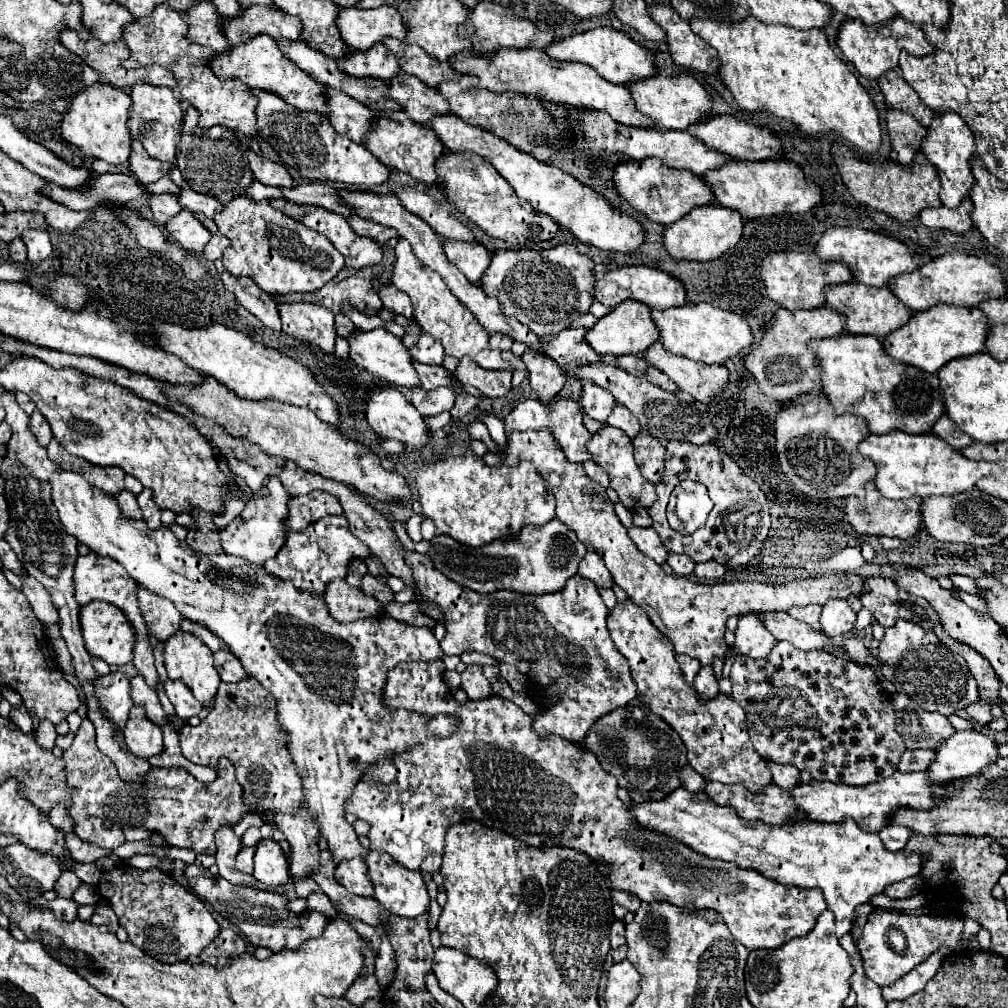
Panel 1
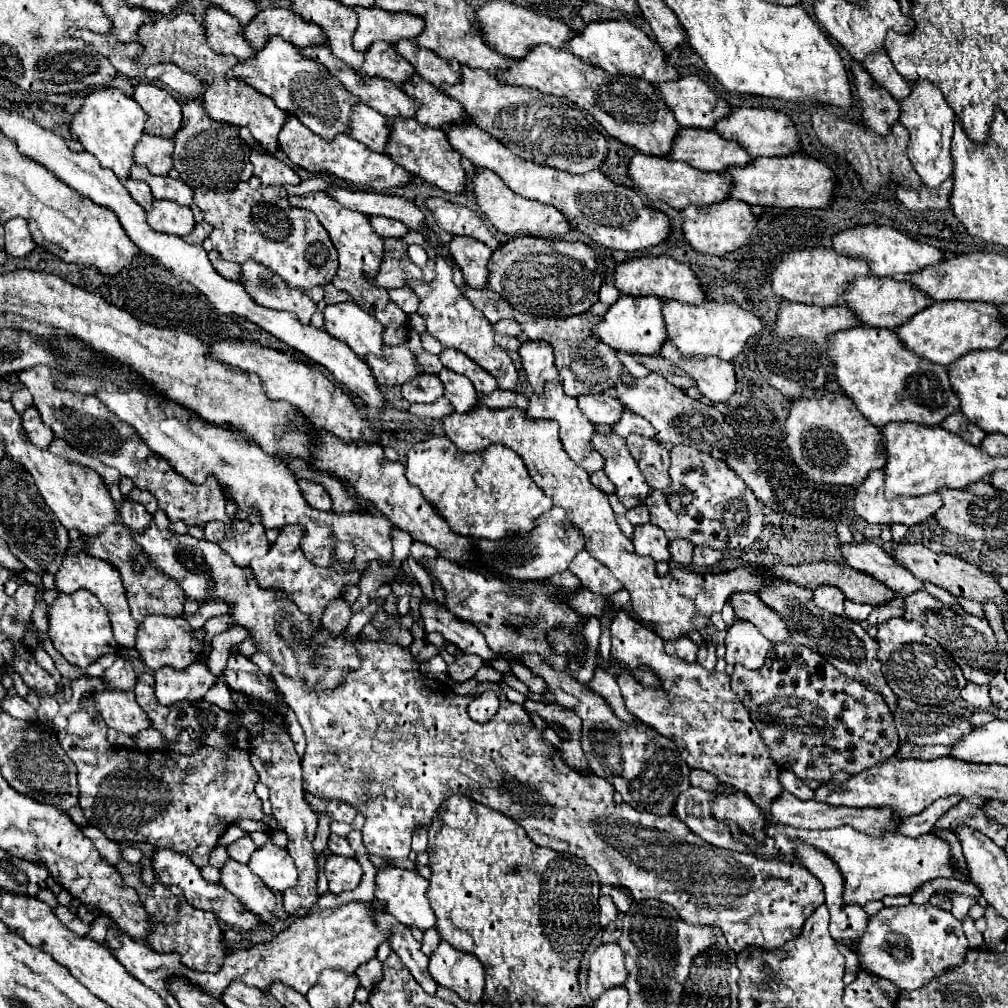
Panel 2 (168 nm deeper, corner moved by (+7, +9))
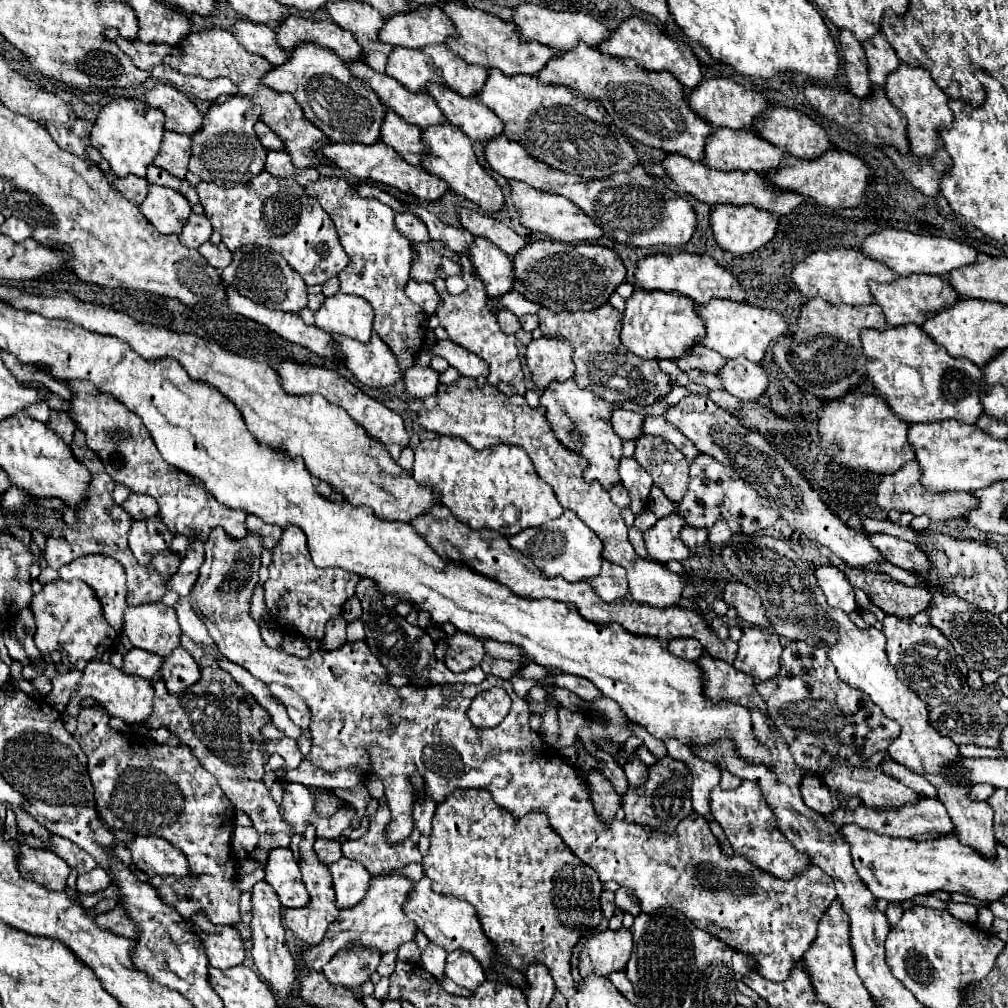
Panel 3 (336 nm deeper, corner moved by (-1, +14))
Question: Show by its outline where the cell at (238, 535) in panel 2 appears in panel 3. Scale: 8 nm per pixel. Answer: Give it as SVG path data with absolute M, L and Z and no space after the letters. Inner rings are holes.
M222 528L212 530L210 536L208 536L208 540L206 540L206 560L204 560L204 564L202 564L202 568L200 568L198 582L196 582L196 586L194 586L194 590L192 590L192 594L190 594L190 604L192 604L192 608L196 610L196 614L200 614L202 622L206 624L206 628L208 628L208 632L210 632L210 636L212 636L212 640L216 642L218 650L220 650L226 658L230 658L232 662L236 662L236 664L240 664L242 668L246 668L246 670L248 670L252 676L256 676L258 680L262 680L262 682L266 682L266 684L272 684L272 682L284 684L284 686L296 690L296 692L304 698L304 702L306 702L308 708L310 708L310 734L312 734L312 750L310 750L310 754L306 756L308 762L312 762L316 768L320 768L320 770L324 770L324 772L328 772L328 774L332 774L332 772L336 772L336 770L342 770L342 768L358 768L366 778L368 778L368 776L378 776L378 778L380 778L380 782L384 784L384 796L386 796L386 800L388 800L388 808L390 808L390 814L392 814L392 816L390 816L390 822L388 822L388 826L386 826L386 830L384 830L384 836L388 838L390 844L404 842L404 840L412 834L412 830L414 830L412 806L414 806L414 802L416 802L416 788L414 788L414 784L410 782L410 776L412 776L412 774L420 774L420 776L422 776L422 780L424 780L424 792L426 792L426 796L430 796L436 804L444 802L444 798L446 798L450 792L454 792L456 788L482 788L482 790L488 790L488 792L492 794L494 802L496 802L500 808L508 810L514 818L522 818L524 814L538 812L538 810L540 810L542 814L546 814L548 820L550 820L552 830L554 830L554 832L564 840L564 844L566 844L566 846L568 846L568 848L570 848L570 850L572 850L572 852L574 852L582 862L588 862L588 866L592 866L592 868L598 872L600 882L614 880L614 882L618 882L620 886L632 888L632 890L636 892L636 896L638 896L638 900L640 900L640 908L642 908L642 912L652 912L652 910L656 910L656 908L660 908L660 906L672 906L672 908L680 910L680 912L682 912L682 914L684 914L684 916L686 916L694 926L698 926L698 928L702 928L702 930L708 930L712 936L720 938L722 942L728 942L728 946L732 946L734 950L756 956L756 960L758 960L758 974L762 974L764 978L774 980L774 982L784 982L784 980L790 976L790 970L792 970L792 966L796 966L796 962L800 960L800 954L804 954L804 950L806 950L806 948L812 944L812 940L816 938L816 926L818 926L820 916L822 916L824 910L830 906L830 902L836 898L834 882L832 882L832 878L828 878L828 874L824 874L824 872L822 872L820 868L816 868L816 866L808 866L804 872L796 874L794 878L790 878L790 880L782 880L782 878L776 878L776 876L772 876L772 874L768 874L768 872L764 872L764 870L758 870L758 868L756 868L752 862L748 862L744 856L738 856L738 854L726 856L726 854L722 852L722 848L720 848L716 836L712 834L712 830L710 830L706 818L700 816L698 812L688 814L688 816L686 816L686 818L676 826L676 834L664 834L664 830L660 830L660 828L634 824L634 822L628 822L626 818L622 818L622 820L614 818L610 824L602 822L602 820L598 818L594 806L592 806L592 800L590 800L590 792L588 792L588 784L586 784L586 780L580 776L580 772L578 772L578 770L576 770L576 768L574 768L574 766L572 766L564 756L560 756L560 752L558 752L556 748L548 748L548 746L544 744L544 740L540 738L540 734L534 732L534 730L530 728L530 724L528 724L528 718L530 718L528 702L526 702L524 698L520 698L520 696L516 696L516 702L512 702L512 708L510 708L508 716L504 718L504 722L500 722L500 724L494 726L494 728L476 728L476 726L468 720L466 710L468 710L472 698L482 690L482 684L480 684L480 686L448 684L448 686L420 686L420 688L418 688L418 686L400 686L400 688L398 688L398 686L392 686L392 684L388 682L390 672L388 672L388 670L382 666L382 662L380 662L380 660L370 652L366 640L348 642L346 646L342 646L342 648L338 648L338 650L318 650L318 652L310 654L310 658L296 658L296 656L286 654L282 648L268 648L268 646L264 644L262 636L260 636L260 628L258 628L258 624L256 624L256 622L252 620L252 616L250 616L250 598L252 598L252 594L254 594L254 586L258 584L260 552L262 552L262 536L260 536L258 532L248 532L244 538L228 538L228 534L226 534Z

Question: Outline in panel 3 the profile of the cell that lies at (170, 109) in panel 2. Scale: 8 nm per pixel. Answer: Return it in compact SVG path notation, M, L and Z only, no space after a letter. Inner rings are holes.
M156 84L154 88L150 88L146 92L146 104L160 108L166 114L166 124L164 124L166 130L188 136L200 130L202 114L194 106L194 102L188 100L172 84Z

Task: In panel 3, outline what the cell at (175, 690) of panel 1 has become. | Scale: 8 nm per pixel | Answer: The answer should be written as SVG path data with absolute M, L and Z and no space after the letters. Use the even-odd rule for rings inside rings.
M184 648L174 650L168 658L164 658L160 670L162 670L162 678L170 694L190 688L202 676L198 662Z

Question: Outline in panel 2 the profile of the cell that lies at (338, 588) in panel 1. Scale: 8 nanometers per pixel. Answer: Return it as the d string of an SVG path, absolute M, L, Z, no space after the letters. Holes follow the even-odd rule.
M334 599L332 603L328 603L320 623L322 623L322 627L326 631L332 633L332 637L336 637L336 635L340 635L346 629L350 617L352 617L350 605L344 599Z

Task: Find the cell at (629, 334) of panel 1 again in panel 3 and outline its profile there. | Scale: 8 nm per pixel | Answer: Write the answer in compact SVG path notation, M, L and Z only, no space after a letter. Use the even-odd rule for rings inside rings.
M638 288L626 300L620 340L630 352L638 354L640 358L680 358L690 346L696 344L696 338L700 334L704 334L704 322L700 322L690 298L684 298L676 292L648 292Z

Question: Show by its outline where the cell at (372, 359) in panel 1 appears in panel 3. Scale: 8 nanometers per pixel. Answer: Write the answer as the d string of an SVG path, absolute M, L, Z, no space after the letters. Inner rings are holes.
M338 292L326 298L324 306L316 312L316 326L330 334L344 334L348 338L370 342L374 312L372 306L354 294Z

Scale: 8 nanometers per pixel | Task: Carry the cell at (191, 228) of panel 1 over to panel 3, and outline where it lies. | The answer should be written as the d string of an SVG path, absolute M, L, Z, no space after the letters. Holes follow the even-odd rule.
M150 186L148 198L140 204L140 212L160 234L180 234L192 206L180 192L172 188Z

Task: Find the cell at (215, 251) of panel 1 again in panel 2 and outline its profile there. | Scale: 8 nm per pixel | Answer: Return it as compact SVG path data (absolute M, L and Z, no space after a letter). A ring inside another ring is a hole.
M202 221L202 223L196 223L196 225L194 225L194 231L188 233L184 239L186 239L188 243L202 243L210 233L212 233L212 227L210 227L206 221Z

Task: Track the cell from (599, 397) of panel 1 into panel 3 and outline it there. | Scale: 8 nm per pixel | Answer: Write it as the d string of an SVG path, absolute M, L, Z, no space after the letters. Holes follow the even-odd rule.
M624 408L612 410L612 416L610 416L614 432L620 438L628 438L628 440L634 440L640 436L640 422L642 420L644 420L644 416L630 412L630 410L624 410Z

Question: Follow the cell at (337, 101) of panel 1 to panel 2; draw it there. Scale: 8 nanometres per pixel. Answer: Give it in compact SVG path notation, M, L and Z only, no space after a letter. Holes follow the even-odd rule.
M358 103L352 109L352 123L350 123L348 135L352 139L364 143L372 151L386 153L386 143L388 143L390 127L392 125L390 125L390 121L384 115L376 113L374 109L370 109L364 103Z

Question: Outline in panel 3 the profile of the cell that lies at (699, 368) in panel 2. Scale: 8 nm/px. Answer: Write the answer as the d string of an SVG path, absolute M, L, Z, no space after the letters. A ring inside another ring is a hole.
M746 358L728 360L726 366L718 370L718 378L722 380L724 390L740 400L754 400L762 396L768 386L766 372Z

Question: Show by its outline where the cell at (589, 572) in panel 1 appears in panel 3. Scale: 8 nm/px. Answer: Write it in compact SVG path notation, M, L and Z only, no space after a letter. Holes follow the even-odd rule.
M604 560L600 574L590 580L590 586L604 602L614 602L618 598L624 598L628 594L626 570L622 566Z

